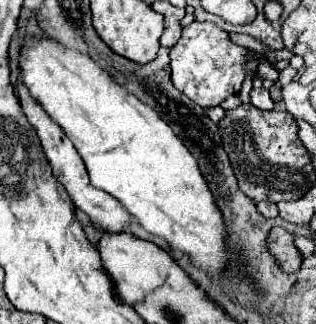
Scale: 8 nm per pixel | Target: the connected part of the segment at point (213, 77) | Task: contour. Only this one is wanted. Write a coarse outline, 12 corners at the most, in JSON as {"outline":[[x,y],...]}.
{"outline":[[192,22],[170,50],[172,82],[198,106],[246,78],[248,50],[214,22]]}

